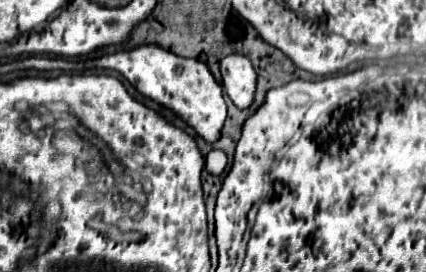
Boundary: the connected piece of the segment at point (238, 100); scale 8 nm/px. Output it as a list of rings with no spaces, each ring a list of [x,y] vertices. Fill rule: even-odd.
[[[230,54],[220,62],[222,88],[238,108],[248,108],[254,102],[256,70],[242,54]]]

